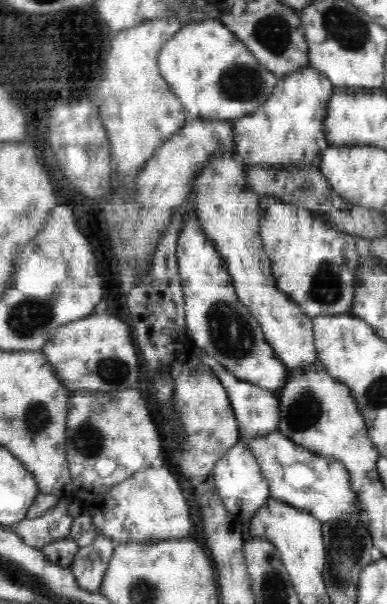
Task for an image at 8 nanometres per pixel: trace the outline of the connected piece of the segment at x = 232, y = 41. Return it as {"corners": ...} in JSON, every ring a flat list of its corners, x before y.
{"corners":[[205,19,183,26,159,50,158,70,186,109,189,119,239,119,257,111,273,93,278,79,267,71,248,47,222,22]]}

